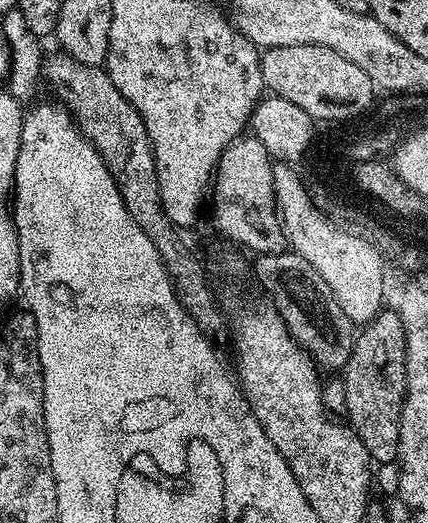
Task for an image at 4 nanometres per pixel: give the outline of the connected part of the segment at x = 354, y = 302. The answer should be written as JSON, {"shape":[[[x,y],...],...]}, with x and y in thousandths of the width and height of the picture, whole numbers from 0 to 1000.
{"shape":[[[647,310],[633,327],[638,375],[650,377],[654,394],[664,402],[664,417],[671,419],[671,444],[680,459],[692,467],[708,488],[745,511],[748,530],[762,530],[771,537],[771,556],[780,572],[799,591],[808,591],[808,606],[820,620],[836,625],[857,623],[893,595],[888,572],[888,503],[874,478],[841,457],[808,453],[776,438],[762,423],[748,417],[727,390],[713,379],[701,350],[680,327],[666,325]]]}

